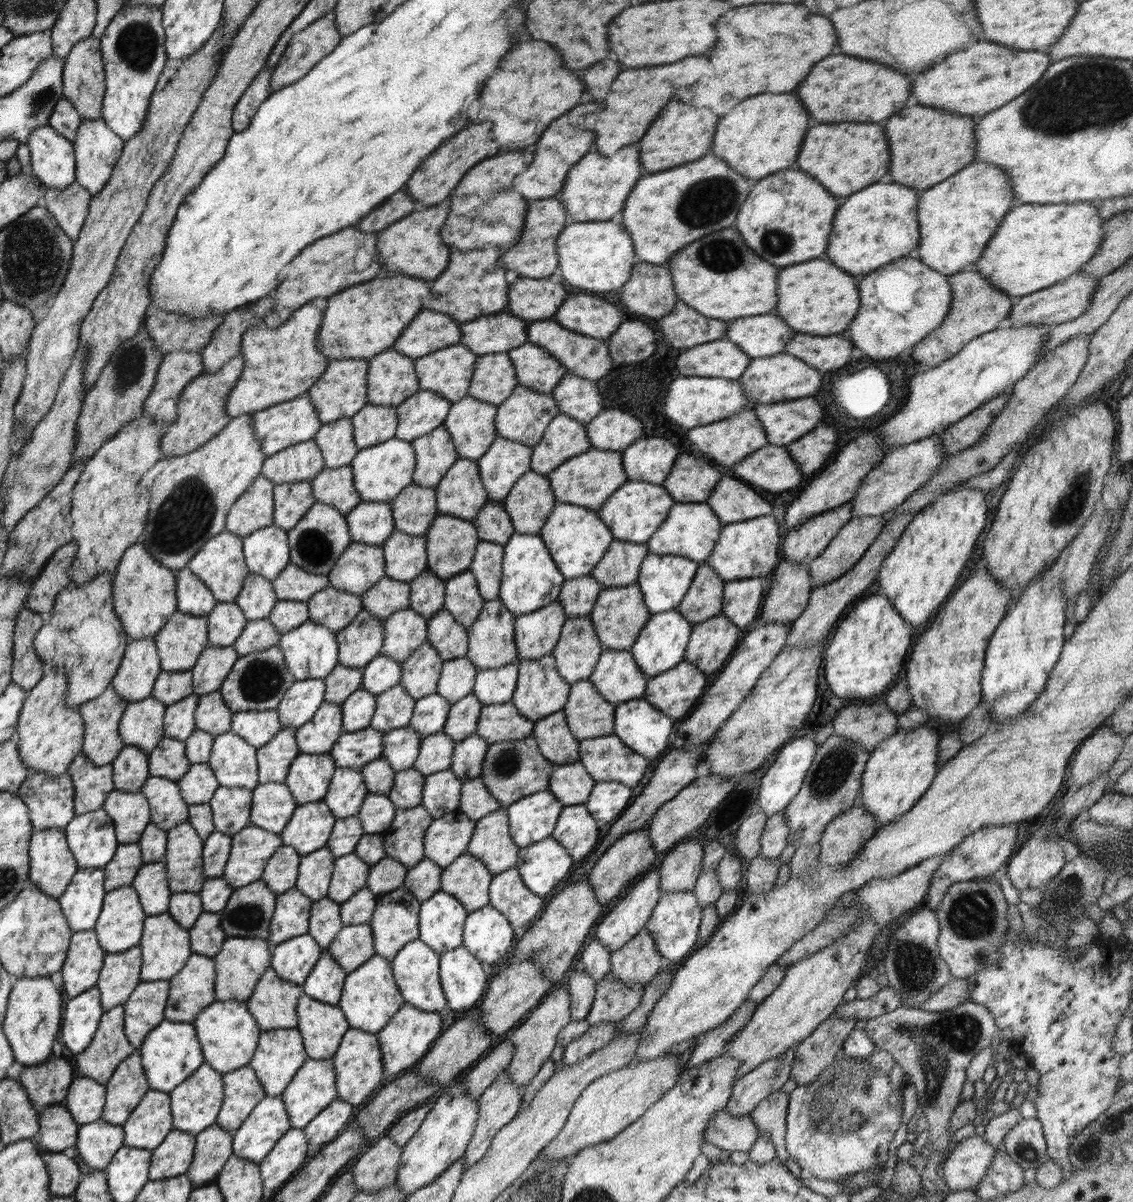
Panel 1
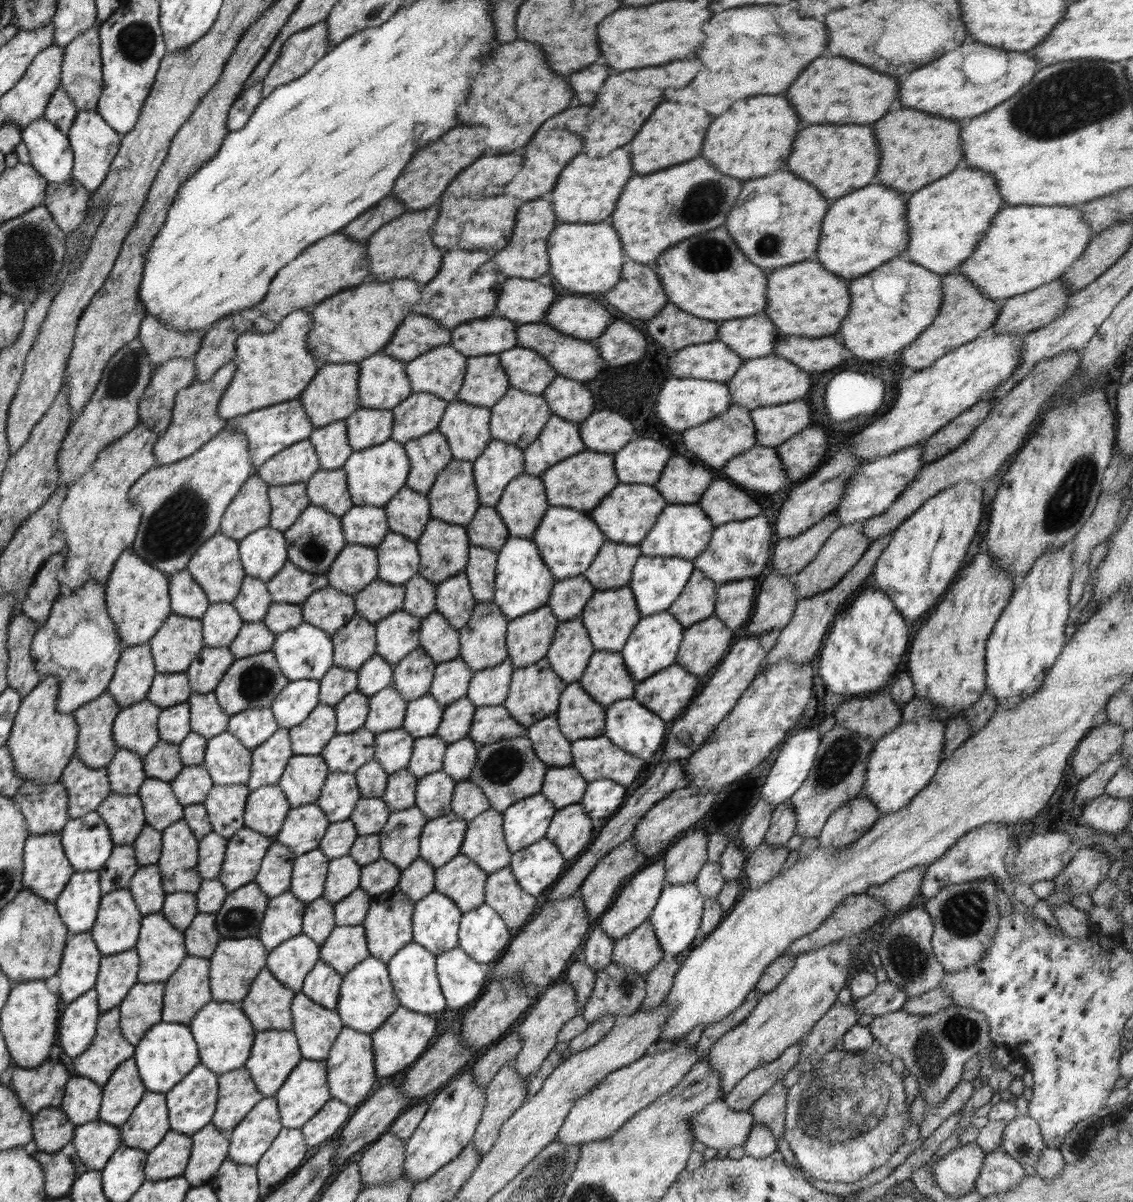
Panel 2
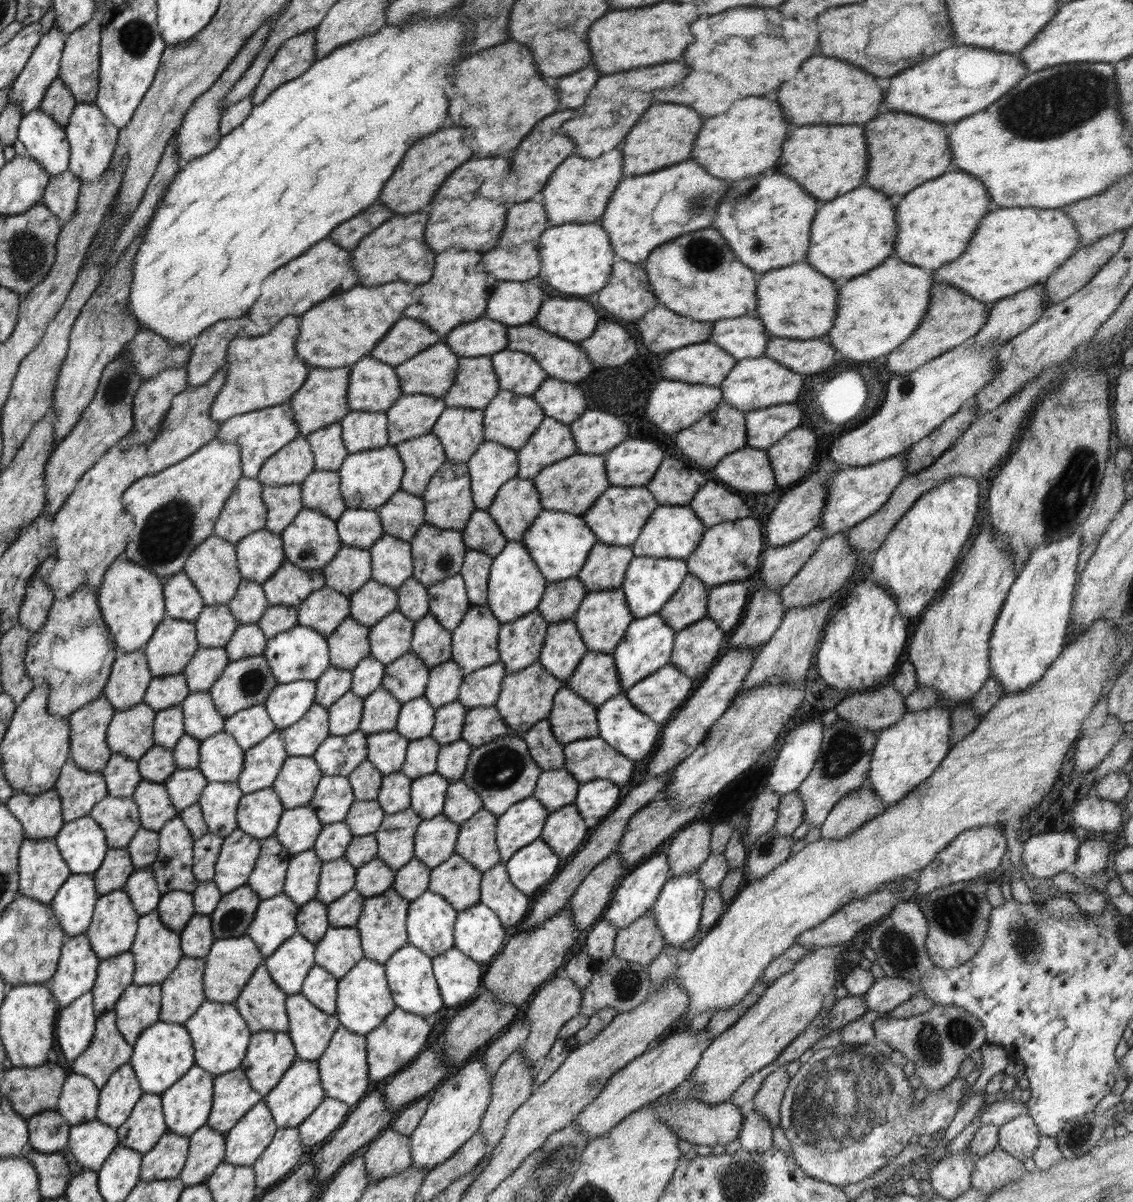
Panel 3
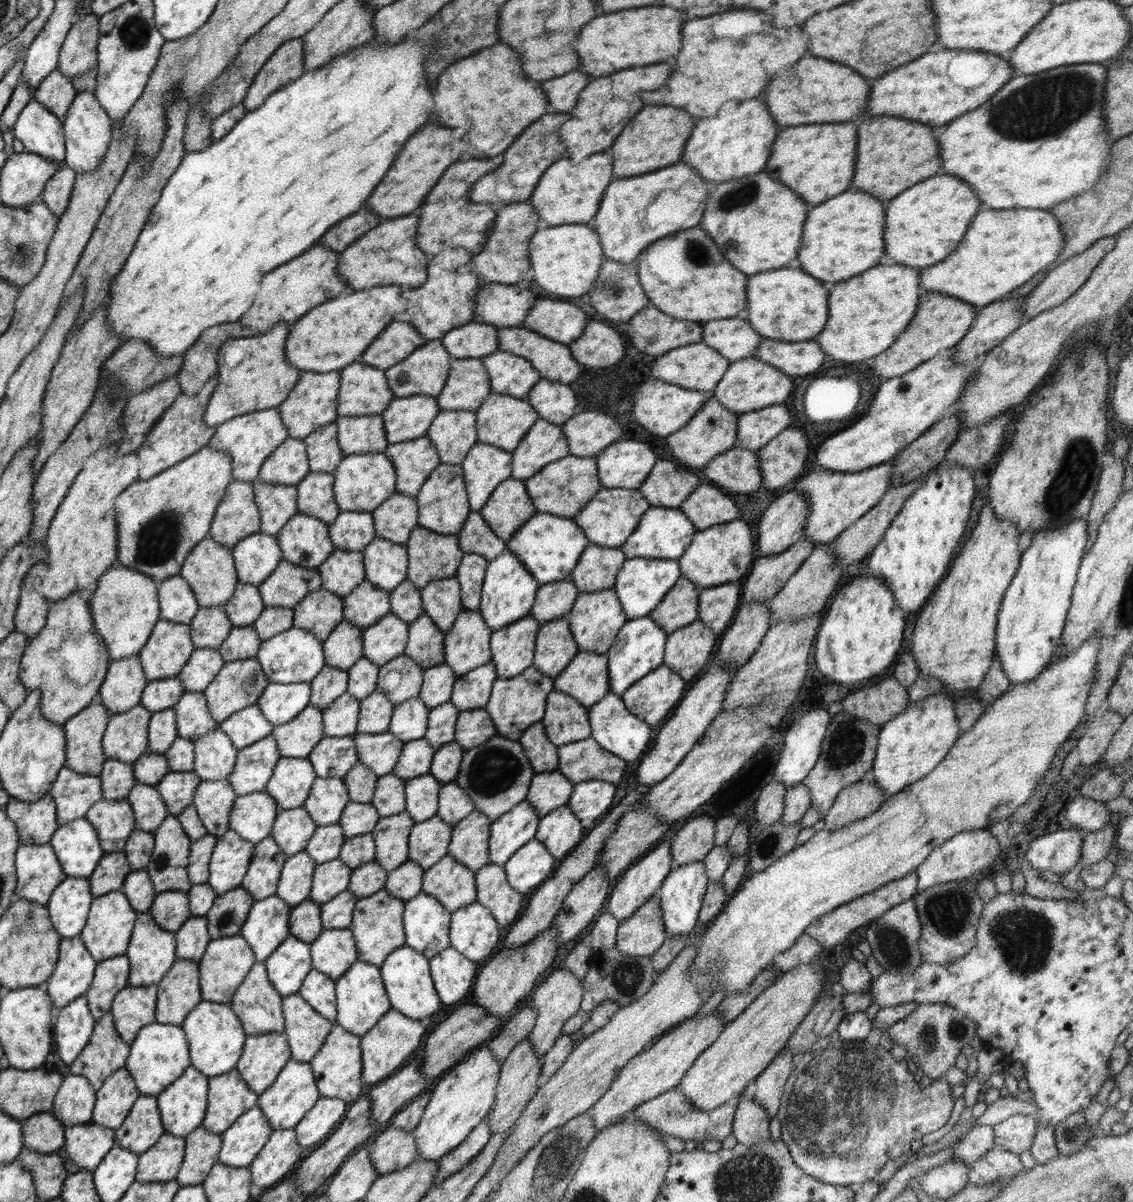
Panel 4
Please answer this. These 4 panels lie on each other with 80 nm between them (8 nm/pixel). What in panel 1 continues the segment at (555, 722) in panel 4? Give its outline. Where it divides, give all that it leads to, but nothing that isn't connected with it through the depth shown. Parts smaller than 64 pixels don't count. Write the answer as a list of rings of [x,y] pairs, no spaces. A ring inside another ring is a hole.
[[[586,679],[571,684],[568,700],[563,711],[571,733],[576,740],[582,740],[613,734],[615,706],[616,704],[610,704],[603,696],[600,696],[596,687]]]

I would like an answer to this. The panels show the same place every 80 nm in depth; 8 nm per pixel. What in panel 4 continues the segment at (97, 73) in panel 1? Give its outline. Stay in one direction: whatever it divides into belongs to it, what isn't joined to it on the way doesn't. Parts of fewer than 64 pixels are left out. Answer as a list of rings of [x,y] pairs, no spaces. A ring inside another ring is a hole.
[[[89,12],[88,16],[73,24],[64,40],[63,46],[59,52],[58,72],[66,76],[78,91],[93,93],[97,82],[96,78],[98,68],[97,47],[99,40],[99,18]]]

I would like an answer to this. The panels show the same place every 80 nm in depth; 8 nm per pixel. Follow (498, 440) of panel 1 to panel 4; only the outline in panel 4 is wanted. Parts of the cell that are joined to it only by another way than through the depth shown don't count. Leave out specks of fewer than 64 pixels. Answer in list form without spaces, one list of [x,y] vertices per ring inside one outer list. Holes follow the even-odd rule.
[[[477,442],[470,448],[468,454],[461,462],[464,471],[464,481],[466,481],[466,493],[468,493],[468,501],[470,511],[480,511],[487,504],[488,498],[492,496],[492,492],[504,482],[511,479],[512,453],[506,452],[504,449],[496,448],[492,445],[484,445]]]

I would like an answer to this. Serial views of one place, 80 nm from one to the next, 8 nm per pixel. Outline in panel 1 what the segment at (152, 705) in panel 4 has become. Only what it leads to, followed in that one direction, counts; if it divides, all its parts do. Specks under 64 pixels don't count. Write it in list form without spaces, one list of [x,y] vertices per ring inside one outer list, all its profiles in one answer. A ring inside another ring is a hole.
[[[184,670],[160,671],[150,695],[168,706],[191,694],[193,694],[192,671]]]

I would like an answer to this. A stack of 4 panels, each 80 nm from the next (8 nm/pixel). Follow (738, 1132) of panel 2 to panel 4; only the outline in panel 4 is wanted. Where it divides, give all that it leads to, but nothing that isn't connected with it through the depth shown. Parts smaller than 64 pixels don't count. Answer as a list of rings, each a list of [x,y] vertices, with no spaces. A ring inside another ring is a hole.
[[[676,1088],[640,1104],[640,1107],[634,1108],[632,1112],[636,1117],[648,1124],[653,1128],[657,1128],[659,1132],[668,1134],[685,1140],[694,1140],[696,1143],[702,1144],[705,1140],[724,1140],[726,1136],[732,1134],[733,1118],[736,1112],[735,1101],[720,1105],[718,1109],[708,1111],[698,1111],[692,1107],[690,1100],[684,1097]]]

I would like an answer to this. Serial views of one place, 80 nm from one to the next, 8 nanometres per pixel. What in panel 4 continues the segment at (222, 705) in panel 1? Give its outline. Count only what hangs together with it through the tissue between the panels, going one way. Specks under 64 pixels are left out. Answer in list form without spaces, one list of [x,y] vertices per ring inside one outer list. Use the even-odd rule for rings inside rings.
[[[186,691],[173,709],[176,711],[176,728],[180,738],[194,742],[218,729],[217,722],[210,716],[203,692]]]

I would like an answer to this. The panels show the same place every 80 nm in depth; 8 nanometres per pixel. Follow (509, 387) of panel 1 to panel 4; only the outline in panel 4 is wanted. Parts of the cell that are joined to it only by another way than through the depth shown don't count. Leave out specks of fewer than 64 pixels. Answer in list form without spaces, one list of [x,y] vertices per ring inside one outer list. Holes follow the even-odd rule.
[[[452,357],[448,378],[435,399],[441,410],[475,411],[490,393],[490,377],[483,358]]]

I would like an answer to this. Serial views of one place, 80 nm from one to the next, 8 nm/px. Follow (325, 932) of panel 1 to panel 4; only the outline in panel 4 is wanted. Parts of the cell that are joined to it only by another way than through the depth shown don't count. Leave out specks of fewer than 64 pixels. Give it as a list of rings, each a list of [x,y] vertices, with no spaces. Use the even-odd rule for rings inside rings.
[[[310,900],[291,907],[289,914],[290,935],[298,940],[311,943],[324,930],[320,920],[321,905]]]

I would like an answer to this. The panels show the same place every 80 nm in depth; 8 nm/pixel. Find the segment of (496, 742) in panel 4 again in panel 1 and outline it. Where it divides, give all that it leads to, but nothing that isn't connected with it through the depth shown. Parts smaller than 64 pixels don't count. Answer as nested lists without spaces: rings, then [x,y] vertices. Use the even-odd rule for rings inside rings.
[[[530,736],[518,740],[492,743],[488,747],[488,754],[484,758],[479,777],[483,780],[491,795],[504,808],[507,808],[513,802],[525,796],[547,790],[550,775],[556,766],[542,756],[536,739]]]

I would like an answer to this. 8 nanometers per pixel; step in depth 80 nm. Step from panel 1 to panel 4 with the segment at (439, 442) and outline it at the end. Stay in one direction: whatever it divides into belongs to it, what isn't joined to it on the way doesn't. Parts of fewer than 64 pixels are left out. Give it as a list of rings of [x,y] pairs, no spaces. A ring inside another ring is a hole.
[[[424,435],[402,443],[389,443],[385,455],[396,469],[396,491],[415,498],[430,473],[441,463],[432,441]]]

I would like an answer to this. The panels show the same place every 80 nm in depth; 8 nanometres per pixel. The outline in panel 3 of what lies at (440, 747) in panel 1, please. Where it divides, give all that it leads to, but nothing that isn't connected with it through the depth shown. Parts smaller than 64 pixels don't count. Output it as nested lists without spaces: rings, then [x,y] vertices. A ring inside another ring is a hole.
[[[430,735],[408,743],[408,754],[401,766],[401,771],[411,779],[435,772],[441,745]]]

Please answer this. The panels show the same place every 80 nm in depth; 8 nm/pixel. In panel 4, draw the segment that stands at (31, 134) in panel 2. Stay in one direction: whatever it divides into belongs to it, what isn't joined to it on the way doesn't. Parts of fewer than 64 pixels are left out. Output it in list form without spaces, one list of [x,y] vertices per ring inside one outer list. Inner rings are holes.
[[[36,99],[15,116],[12,138],[23,144],[29,153],[39,154],[64,167],[65,137],[63,122]]]

